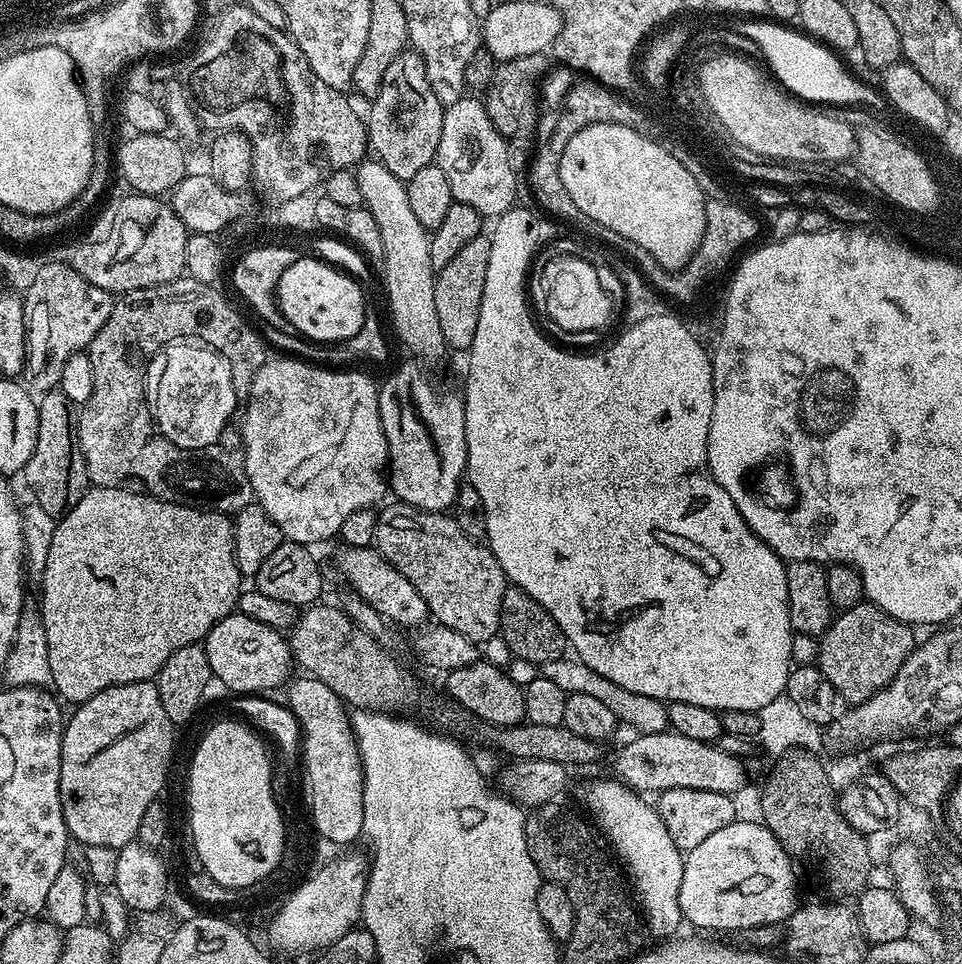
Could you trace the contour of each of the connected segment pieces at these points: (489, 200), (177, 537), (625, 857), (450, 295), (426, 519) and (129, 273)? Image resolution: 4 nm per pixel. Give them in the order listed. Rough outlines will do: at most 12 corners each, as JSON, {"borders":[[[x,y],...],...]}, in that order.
{"borders":[[[483,99],[444,109],[434,162],[455,203],[485,218],[518,175]],[[89,487],[38,611],[79,706],[242,591],[231,515]],[[615,778],[580,800],[625,869],[647,931],[677,935],[685,853]],[[492,237],[470,238],[436,274],[434,310],[449,349],[478,330]],[[397,500],[377,551],[437,623],[496,638],[508,579],[449,513]],[[133,192],[99,209],[68,263],[113,294],[179,279],[190,233]]]}

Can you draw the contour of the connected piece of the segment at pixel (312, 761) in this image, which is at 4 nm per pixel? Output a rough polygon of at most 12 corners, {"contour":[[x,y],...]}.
{"contour":[[307,674],[286,704],[325,836],[364,831],[364,767],[349,709]]}

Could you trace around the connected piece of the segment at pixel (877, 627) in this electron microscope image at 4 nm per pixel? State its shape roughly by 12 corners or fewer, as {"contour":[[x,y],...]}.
{"contour":[[870,603],[819,637],[818,667],[855,706],[898,674],[913,625]]}

